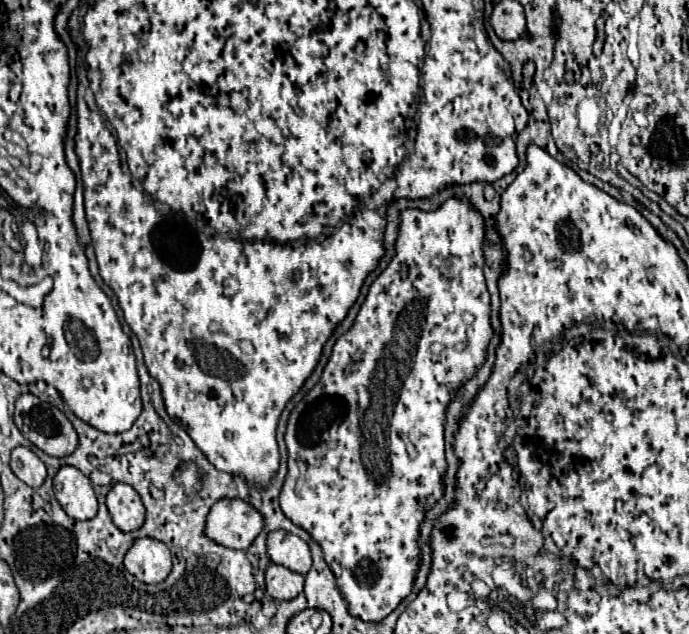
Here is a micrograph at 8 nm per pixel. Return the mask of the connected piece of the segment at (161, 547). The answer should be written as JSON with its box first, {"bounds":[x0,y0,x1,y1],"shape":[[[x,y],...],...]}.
{"bounds":[124,538,172,584],"shape":[[[138,538],[124,556],[124,566],[144,584],[160,584],[172,570],[172,556],[164,542]]]}

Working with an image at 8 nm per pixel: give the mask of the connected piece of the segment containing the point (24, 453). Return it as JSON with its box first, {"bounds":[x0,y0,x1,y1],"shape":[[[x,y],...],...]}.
{"bounds":[10,448,46,488],"shape":[[[14,448],[10,468],[24,484],[32,488],[38,488],[46,480],[46,466],[30,448]]]}

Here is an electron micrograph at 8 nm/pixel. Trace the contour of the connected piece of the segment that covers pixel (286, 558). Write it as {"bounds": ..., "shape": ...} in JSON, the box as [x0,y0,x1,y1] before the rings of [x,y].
{"bounds":[268,530,312,576],"shape":[[[284,530],[268,534],[268,554],[274,564],[286,566],[302,576],[306,576],[308,570],[312,568],[308,544],[302,538]]]}

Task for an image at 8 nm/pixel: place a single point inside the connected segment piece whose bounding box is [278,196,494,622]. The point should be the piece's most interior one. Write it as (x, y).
(366, 456)

